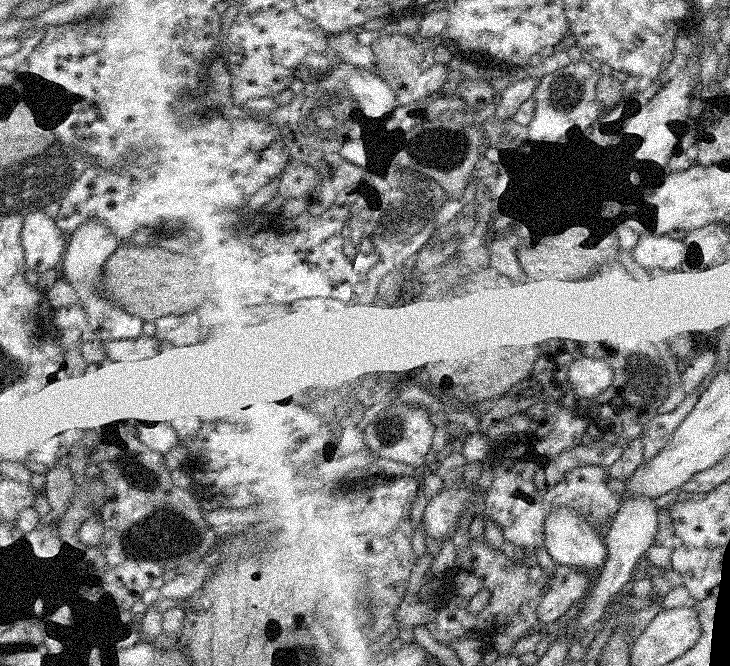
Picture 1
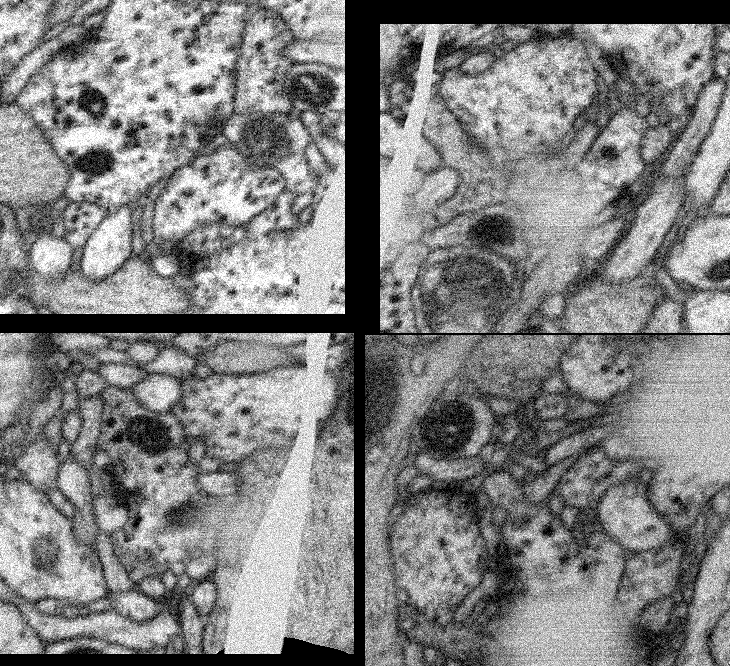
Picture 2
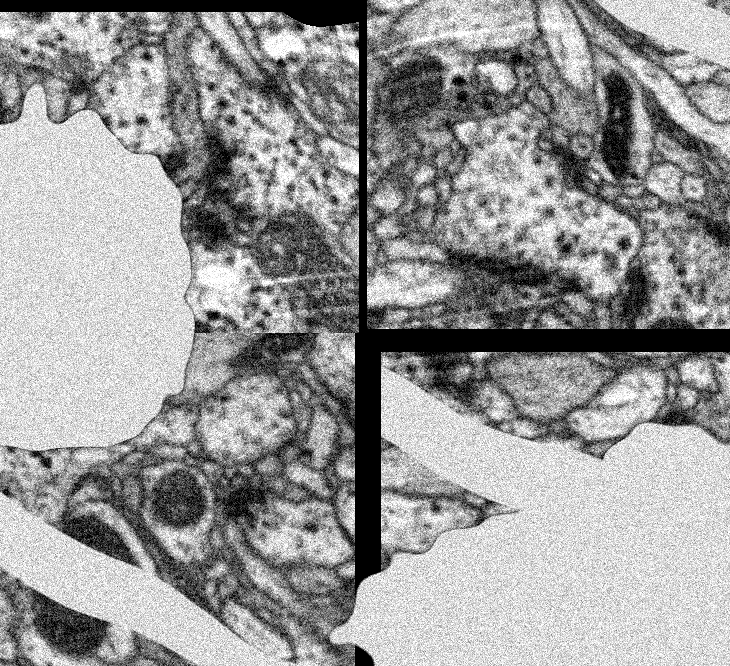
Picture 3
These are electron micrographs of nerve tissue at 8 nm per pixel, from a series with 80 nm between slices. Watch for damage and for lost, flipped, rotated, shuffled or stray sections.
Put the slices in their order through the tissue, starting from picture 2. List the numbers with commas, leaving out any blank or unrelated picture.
2, 1, 3

